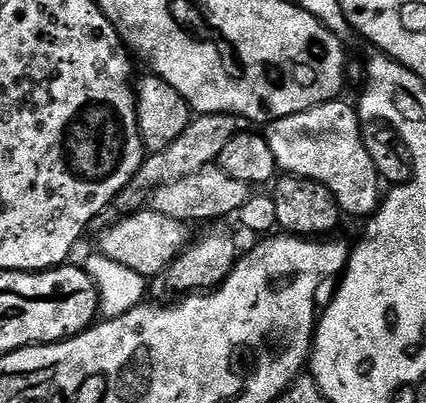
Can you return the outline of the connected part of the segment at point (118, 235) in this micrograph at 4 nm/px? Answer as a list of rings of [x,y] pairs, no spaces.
[[[151,207],[117,220],[121,221],[102,231],[99,252],[115,263],[123,263],[123,267],[131,267],[131,271],[139,271],[146,279],[160,275],[191,240],[190,226],[186,222],[167,219],[167,215],[159,215]]]

